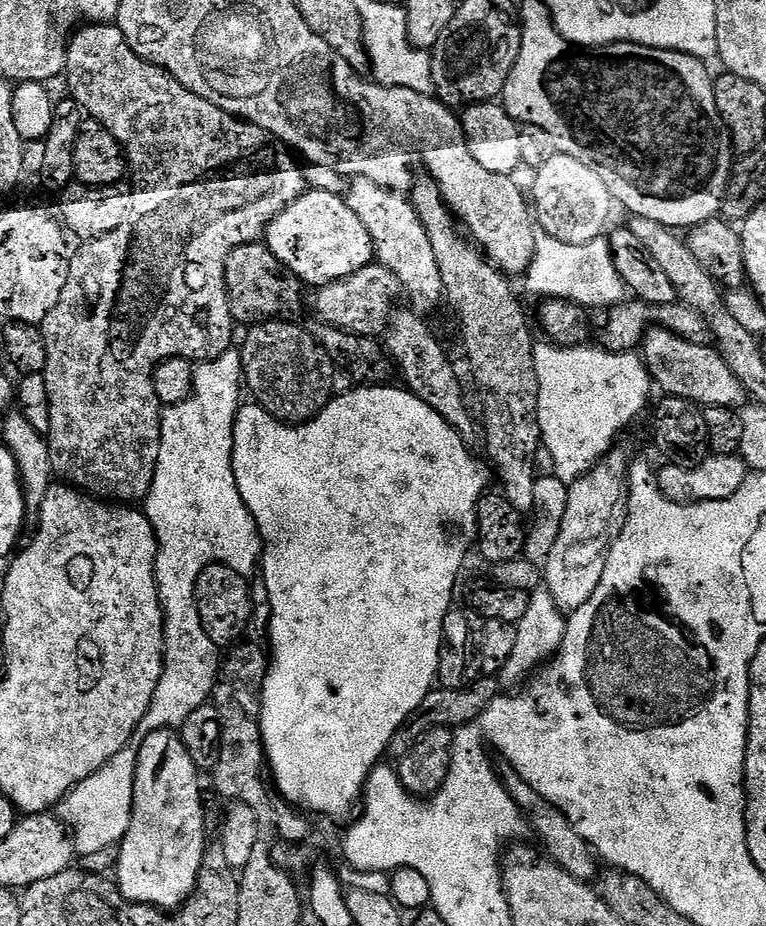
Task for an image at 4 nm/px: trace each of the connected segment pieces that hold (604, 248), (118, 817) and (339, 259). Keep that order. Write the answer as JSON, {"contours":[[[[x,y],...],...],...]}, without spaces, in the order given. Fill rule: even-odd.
{"contours":[[[[607,237],[595,239],[584,244],[564,243],[557,241],[552,254],[545,264],[537,261],[525,275],[524,286],[530,290],[534,286],[542,286],[552,291],[553,299],[570,301],[574,296],[584,296],[584,306],[606,304],[613,306],[622,304],[620,296],[628,296],[630,289],[619,270],[612,243]]],[[[129,746],[76,785],[58,805],[58,815],[70,827],[81,857],[115,849],[124,843],[132,825],[132,807],[138,787],[140,749]]],[[[309,190],[293,204],[289,204],[286,210],[279,212],[267,226],[266,247],[269,253],[275,259],[277,256],[294,275],[301,276],[308,283],[316,284],[315,286],[323,286],[334,280],[345,280],[347,276],[367,268],[374,260],[374,236],[365,227],[363,218],[345,197],[335,196],[323,190]]]]}

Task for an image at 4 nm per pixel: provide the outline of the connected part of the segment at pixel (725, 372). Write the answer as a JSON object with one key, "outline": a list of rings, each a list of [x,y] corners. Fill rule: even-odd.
{"outline":[[[657,327],[649,331],[646,337],[648,356],[646,363],[653,375],[658,378],[658,384],[673,397],[682,400],[694,400],[701,406],[713,404],[716,408],[733,410],[742,408],[749,403],[750,395],[745,382],[727,363],[720,350],[709,345],[696,345],[694,340]],[[715,349],[715,350],[714,350]]]}

